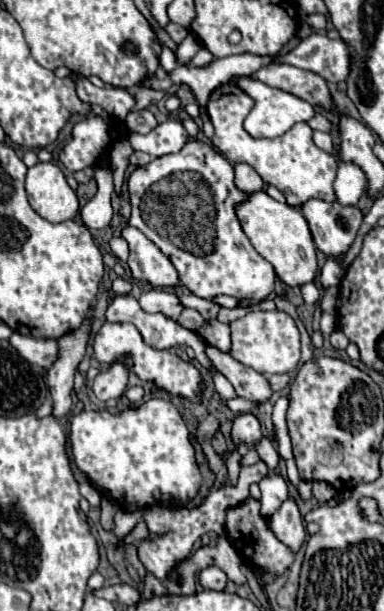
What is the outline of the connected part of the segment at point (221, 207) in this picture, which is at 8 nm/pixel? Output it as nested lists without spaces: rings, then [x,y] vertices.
[[[191,139],[179,153],[163,155],[153,159],[145,167],[137,167],[129,175],[129,197],[131,217],[127,225],[143,231],[171,259],[179,273],[179,281],[193,295],[203,299],[211,299],[215,295],[231,295],[237,299],[259,303],[273,291],[275,269],[253,249],[235,213],[237,205],[241,201],[247,201],[247,193],[243,193],[235,185],[235,167],[207,143]]]

